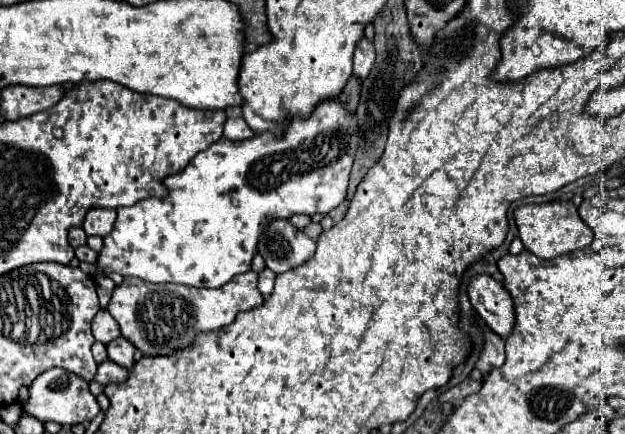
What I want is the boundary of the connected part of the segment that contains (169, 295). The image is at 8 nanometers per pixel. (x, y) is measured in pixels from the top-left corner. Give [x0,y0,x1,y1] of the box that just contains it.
[108,271,264,355]

